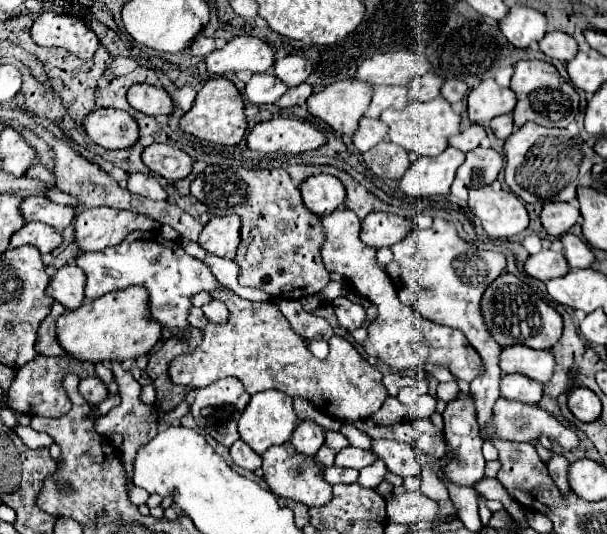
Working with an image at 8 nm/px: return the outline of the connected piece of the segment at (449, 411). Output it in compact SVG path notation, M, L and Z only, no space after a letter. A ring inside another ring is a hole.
M459 392L457 398L447 404L443 412L443 422L445 422L445 438L449 446L449 456L443 460L445 476L459 486L471 486L479 482L483 478L483 468L485 468L485 458L481 454L483 438L479 432L479 424L475 420L475 404L471 404L469 392Z

